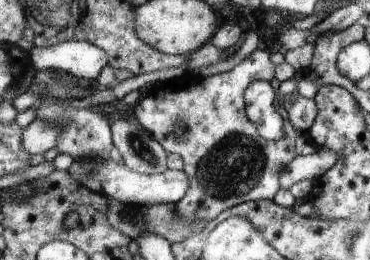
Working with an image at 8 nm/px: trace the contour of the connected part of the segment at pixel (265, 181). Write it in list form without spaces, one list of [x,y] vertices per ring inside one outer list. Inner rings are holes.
[[[256,49],[241,63],[231,70],[217,73],[209,77],[186,72],[179,79],[157,82],[145,95],[136,102],[135,119],[151,137],[162,142],[167,153],[177,153],[183,159],[184,171],[190,177],[190,190],[181,202],[177,203],[177,215],[185,217],[189,223],[207,225],[223,218],[232,207],[258,201],[271,201],[279,191],[279,175],[281,171],[297,157],[295,140],[298,137],[294,124],[289,121],[286,104],[275,101],[275,107],[283,118],[283,137],[277,141],[267,140],[261,135],[257,125],[246,114],[245,93],[251,83],[258,80],[268,81],[276,91],[280,82],[273,77],[273,65],[269,59],[269,51]],[[183,121],[187,124],[185,141],[167,138],[173,127]]]

